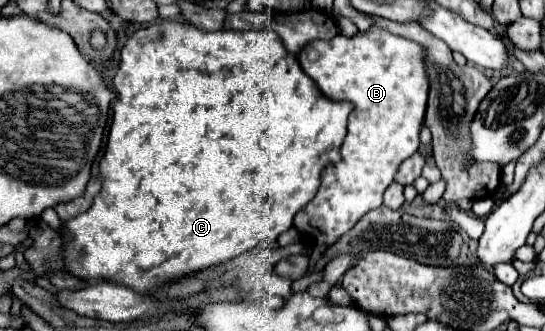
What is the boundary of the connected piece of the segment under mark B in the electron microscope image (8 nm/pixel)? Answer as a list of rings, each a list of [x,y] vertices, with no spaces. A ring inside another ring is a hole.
[[[377,25],[353,37],[335,35],[329,41],[311,41],[297,55],[303,71],[317,83],[325,97],[333,101],[351,101],[355,105],[355,111],[349,115],[349,133],[341,145],[343,159],[323,171],[317,195],[295,215],[295,227],[299,229],[303,241],[309,237],[309,241],[315,245],[333,245],[365,213],[383,205],[383,193],[393,183],[397,167],[419,149],[419,131],[423,127],[429,93],[425,55],[427,53],[419,43],[393,35]]]

